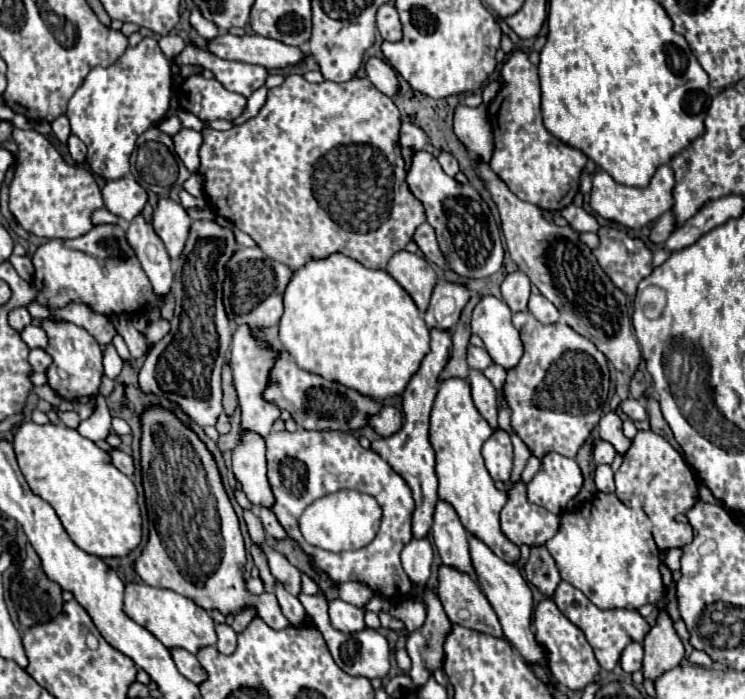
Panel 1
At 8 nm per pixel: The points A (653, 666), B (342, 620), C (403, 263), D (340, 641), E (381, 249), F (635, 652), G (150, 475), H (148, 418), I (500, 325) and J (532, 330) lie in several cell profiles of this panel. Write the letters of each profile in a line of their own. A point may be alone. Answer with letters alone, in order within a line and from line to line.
A
B
C
D
E
F
G H
I
J

